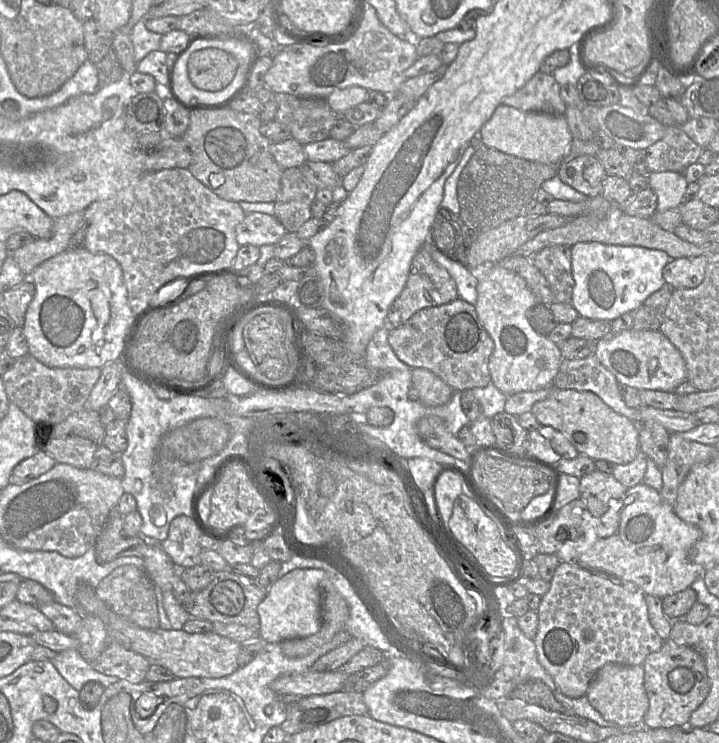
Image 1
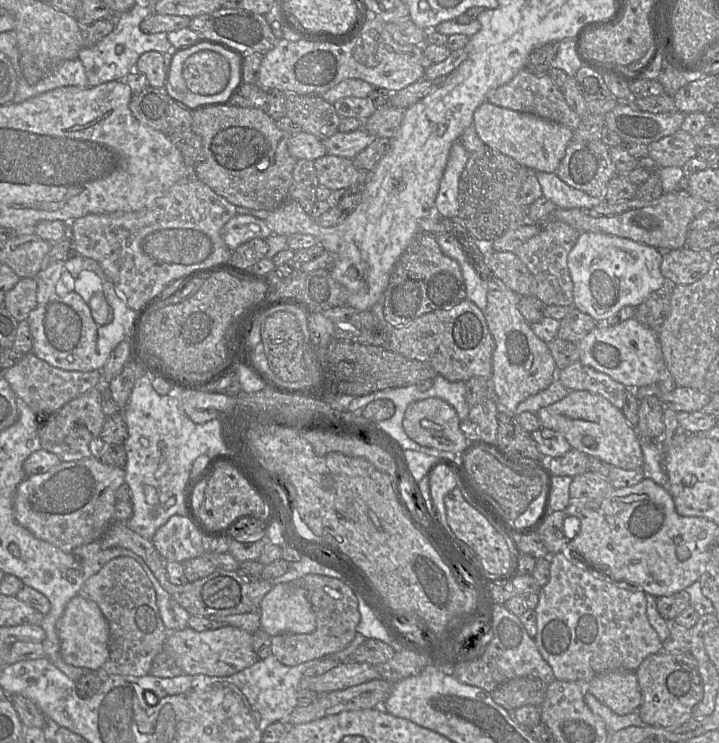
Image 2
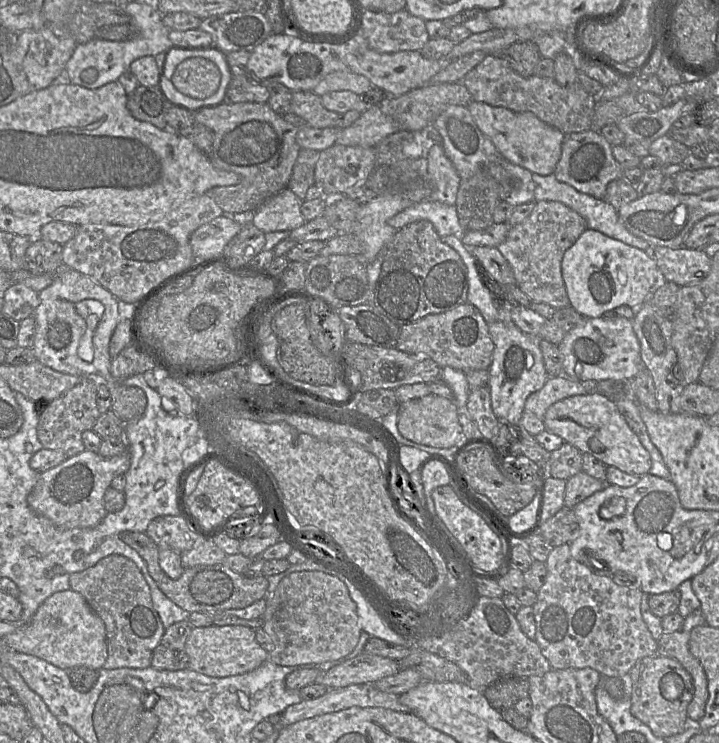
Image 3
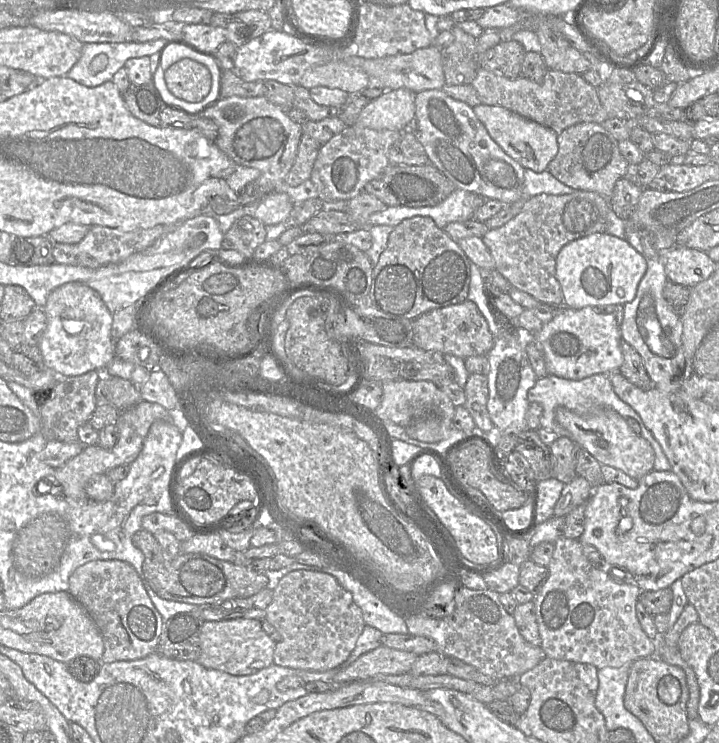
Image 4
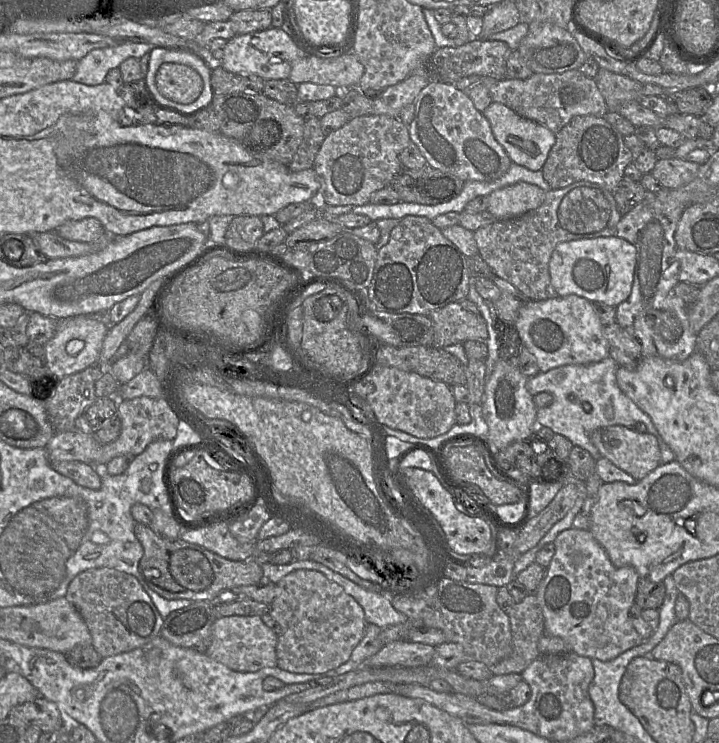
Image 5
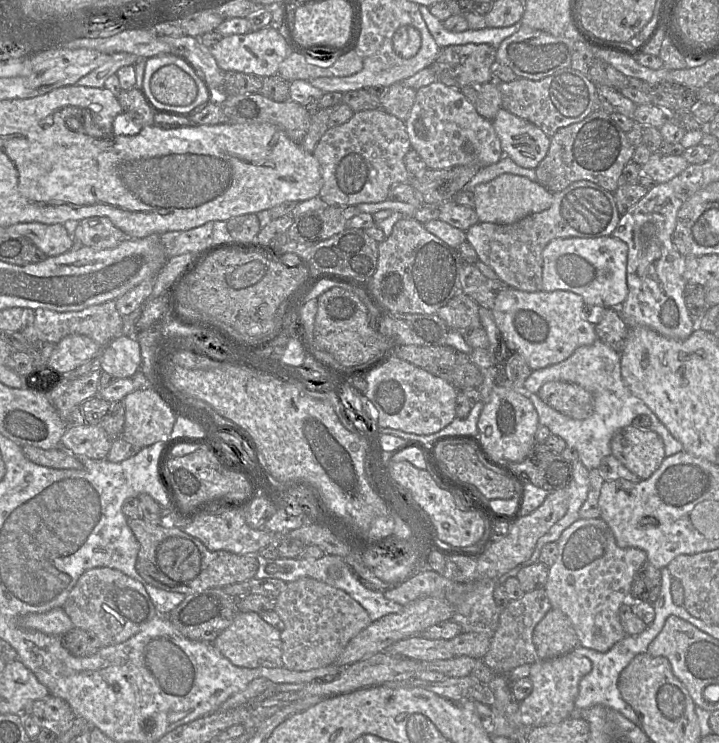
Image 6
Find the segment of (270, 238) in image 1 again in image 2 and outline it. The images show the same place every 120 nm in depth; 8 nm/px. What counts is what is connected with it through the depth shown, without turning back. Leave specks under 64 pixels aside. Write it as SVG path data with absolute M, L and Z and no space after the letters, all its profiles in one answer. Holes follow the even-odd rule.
M236 214L222 229L222 238L231 251L248 240L253 238L266 240L272 234L264 220L252 215Z

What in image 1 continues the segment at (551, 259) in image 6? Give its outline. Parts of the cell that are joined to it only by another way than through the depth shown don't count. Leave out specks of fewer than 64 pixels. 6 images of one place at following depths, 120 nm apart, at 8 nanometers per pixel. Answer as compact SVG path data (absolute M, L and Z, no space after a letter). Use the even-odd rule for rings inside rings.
M580 242L571 247L574 289L571 304L579 316L611 322L624 313L632 313L665 284L663 269L671 260L657 249L639 246Z

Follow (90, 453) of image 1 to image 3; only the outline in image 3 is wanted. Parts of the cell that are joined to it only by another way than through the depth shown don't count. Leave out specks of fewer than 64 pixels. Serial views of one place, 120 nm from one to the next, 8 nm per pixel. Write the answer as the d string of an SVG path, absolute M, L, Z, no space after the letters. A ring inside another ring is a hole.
M100 375L80 377L82 379L78 384L51 401L49 405L42 404L42 414L37 426L37 436L43 448L60 451L67 458L85 450L82 433L86 430L93 430L93 426L101 414L97 406L97 392L100 380L104 379Z

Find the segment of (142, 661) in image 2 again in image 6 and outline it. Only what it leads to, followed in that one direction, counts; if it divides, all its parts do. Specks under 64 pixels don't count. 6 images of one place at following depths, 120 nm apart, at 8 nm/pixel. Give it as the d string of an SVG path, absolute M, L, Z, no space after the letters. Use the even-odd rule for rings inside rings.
M109 567L85 571L70 591L63 609L74 627L94 633L101 646L128 640L158 614L141 583Z

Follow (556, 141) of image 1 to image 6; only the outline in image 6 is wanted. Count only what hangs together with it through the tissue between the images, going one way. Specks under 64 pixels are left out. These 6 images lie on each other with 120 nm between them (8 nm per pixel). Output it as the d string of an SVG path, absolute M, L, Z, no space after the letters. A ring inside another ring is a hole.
M501 108L492 120L494 130L500 140L504 156L511 158L517 165L535 169L548 153L551 139L539 127Z

